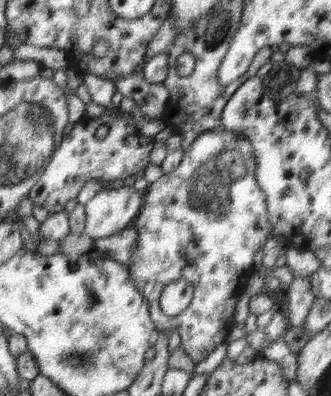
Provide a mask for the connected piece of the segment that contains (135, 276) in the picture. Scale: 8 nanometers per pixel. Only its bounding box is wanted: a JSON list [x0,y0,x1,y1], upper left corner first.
[127,128,273,364]

